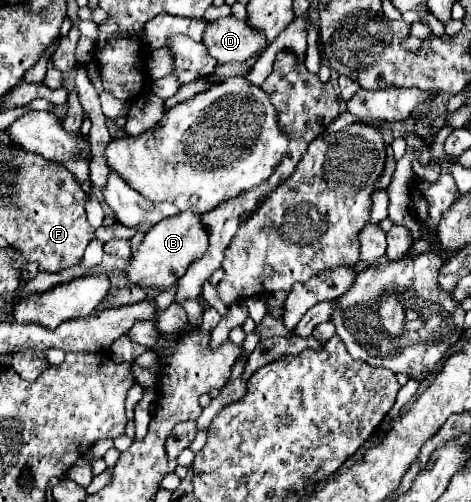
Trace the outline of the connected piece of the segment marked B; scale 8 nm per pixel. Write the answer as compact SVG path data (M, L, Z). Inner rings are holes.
M182 211L174 217L162 219L156 223L144 237L140 249L132 255L128 265L128 279L140 287L160 287L170 289L180 275L184 275L186 267L204 255L208 249L208 227L202 223L202 213L198 211Z

